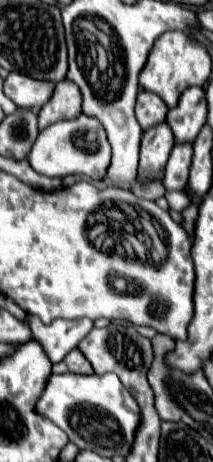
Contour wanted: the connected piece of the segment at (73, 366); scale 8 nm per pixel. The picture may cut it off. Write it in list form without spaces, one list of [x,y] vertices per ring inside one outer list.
[[[75,348],[71,350],[63,362],[53,366],[53,374],[63,374],[63,372],[71,372],[71,374],[93,374],[91,364],[85,360],[85,356]]]

